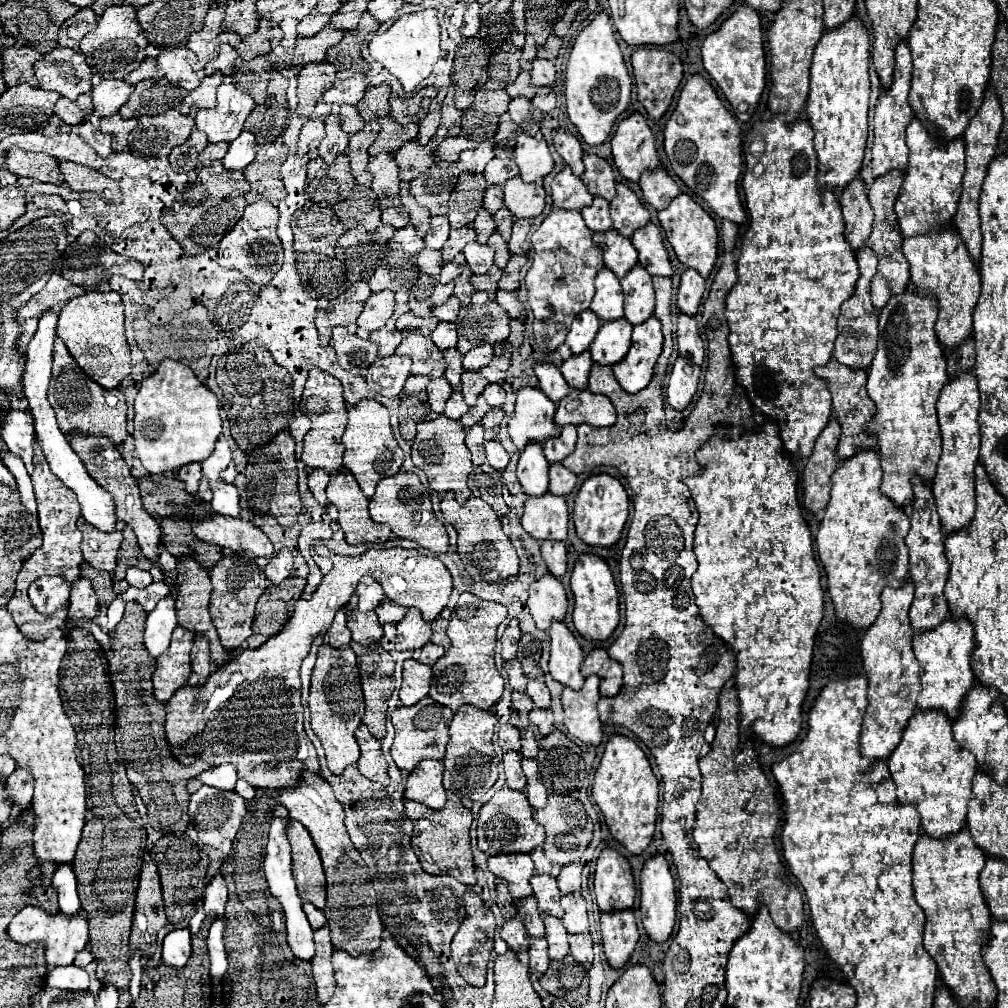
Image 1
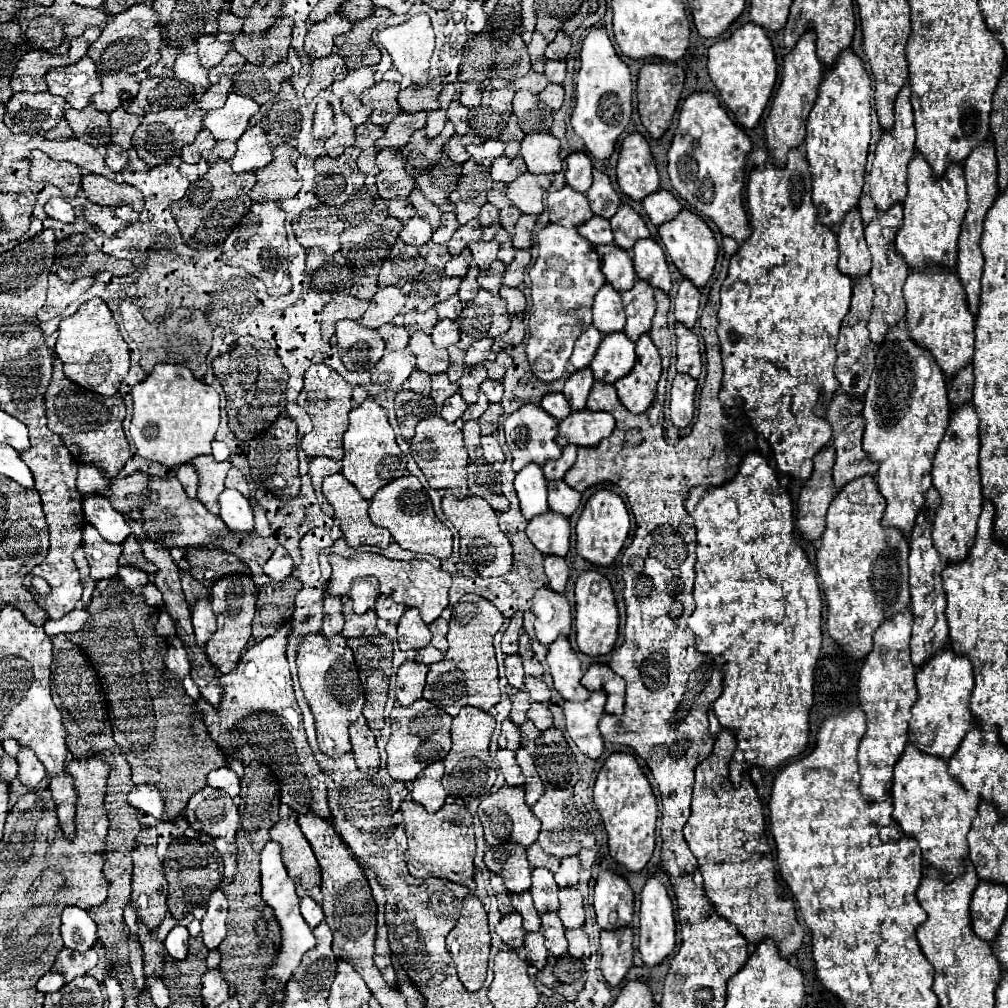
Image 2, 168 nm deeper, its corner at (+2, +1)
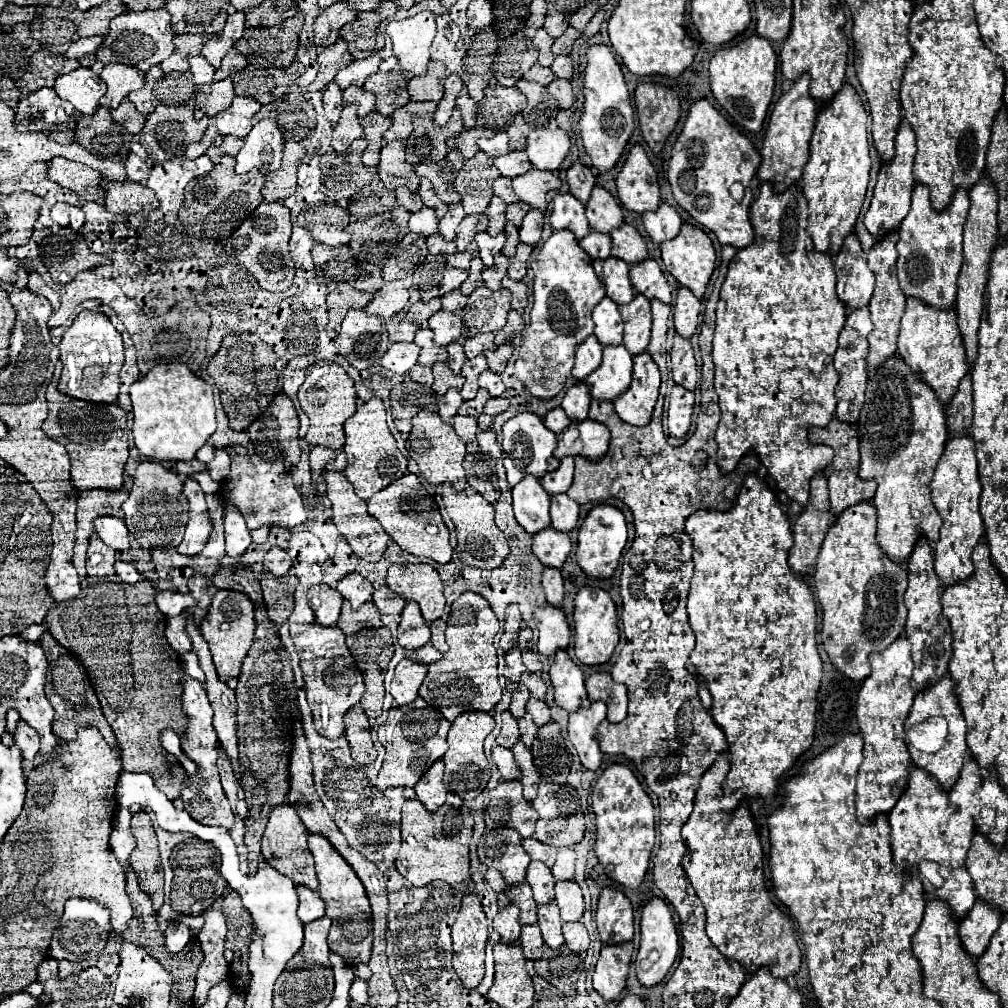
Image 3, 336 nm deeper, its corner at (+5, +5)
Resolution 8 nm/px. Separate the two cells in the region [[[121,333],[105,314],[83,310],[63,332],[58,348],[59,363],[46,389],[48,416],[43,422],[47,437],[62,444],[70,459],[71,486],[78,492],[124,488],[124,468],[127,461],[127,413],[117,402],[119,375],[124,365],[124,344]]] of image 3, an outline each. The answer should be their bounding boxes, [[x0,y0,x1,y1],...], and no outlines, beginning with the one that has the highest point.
[[57,310,124,403],[43,363,127,492]]

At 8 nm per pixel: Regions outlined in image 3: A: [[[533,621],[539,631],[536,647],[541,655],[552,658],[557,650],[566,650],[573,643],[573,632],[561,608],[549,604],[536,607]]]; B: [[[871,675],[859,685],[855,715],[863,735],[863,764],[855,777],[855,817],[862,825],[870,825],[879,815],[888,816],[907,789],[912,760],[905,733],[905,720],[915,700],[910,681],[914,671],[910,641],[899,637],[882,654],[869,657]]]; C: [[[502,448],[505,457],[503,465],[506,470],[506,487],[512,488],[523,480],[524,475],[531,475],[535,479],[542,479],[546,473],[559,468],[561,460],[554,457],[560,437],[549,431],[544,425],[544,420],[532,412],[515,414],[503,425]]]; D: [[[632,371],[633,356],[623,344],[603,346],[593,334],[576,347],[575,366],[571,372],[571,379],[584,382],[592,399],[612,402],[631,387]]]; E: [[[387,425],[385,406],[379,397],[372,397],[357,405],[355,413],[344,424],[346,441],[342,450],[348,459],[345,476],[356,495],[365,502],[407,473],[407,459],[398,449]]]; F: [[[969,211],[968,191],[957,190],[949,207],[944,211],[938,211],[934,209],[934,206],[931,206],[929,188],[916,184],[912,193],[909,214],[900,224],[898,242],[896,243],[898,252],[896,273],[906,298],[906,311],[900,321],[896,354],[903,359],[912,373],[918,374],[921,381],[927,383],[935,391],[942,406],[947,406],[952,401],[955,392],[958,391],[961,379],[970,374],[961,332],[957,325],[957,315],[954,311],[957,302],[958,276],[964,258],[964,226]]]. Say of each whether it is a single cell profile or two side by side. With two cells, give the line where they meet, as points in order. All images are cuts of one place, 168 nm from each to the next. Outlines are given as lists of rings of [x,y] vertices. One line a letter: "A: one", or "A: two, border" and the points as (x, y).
A: one
B: one
C: one
D: two, border (604, 346), (602, 348), (600, 365), (584, 381)
E: one
F: two, border (906, 298), (913, 296), (937, 309), (953, 309)

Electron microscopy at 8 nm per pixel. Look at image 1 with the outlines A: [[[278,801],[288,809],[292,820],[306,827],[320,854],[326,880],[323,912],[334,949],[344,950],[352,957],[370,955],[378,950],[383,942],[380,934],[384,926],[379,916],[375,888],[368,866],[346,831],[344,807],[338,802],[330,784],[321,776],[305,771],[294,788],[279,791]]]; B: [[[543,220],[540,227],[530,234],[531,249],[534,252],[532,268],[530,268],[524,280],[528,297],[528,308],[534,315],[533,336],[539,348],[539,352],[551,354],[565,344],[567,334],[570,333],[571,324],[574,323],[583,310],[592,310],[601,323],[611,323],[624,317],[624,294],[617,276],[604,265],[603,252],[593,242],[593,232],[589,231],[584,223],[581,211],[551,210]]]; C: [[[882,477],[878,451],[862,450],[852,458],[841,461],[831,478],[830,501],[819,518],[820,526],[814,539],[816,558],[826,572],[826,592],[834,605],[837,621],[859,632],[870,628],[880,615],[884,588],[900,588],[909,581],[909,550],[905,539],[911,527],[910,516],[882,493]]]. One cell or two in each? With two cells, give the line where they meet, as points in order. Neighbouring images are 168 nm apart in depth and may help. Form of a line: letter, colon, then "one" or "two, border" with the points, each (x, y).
A: one
B: two, border (604, 266), (595, 276), (594, 293), (589, 303), (589, 308)
C: one

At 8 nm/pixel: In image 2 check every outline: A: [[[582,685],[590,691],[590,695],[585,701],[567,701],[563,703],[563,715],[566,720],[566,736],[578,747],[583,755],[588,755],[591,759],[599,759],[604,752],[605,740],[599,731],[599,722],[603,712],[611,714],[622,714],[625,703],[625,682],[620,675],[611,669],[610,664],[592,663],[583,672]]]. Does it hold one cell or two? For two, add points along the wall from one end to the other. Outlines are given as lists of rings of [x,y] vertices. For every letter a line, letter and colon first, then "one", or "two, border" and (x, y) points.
A: two, border (590, 691), (600, 689), (605, 693), (606, 699), (603, 707), (605, 711)

